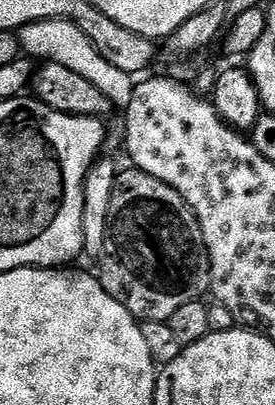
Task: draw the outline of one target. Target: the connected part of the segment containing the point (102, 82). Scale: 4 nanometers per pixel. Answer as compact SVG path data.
M42 19L19 28L17 34L20 49L26 58L32 61L42 61L43 63L65 65L65 69L73 69L73 73L78 73L79 76L85 77L85 81L89 81L92 85L97 85L97 89L101 89L101 93L105 93L105 97L109 97L109 101L114 108L126 109L129 101L133 101L136 80L129 73L121 73L121 69L115 68L114 65L109 65L109 61L105 61L105 57L101 57L101 53L97 53L97 49L91 44L91 39L76 23L70 23L68 19Z

